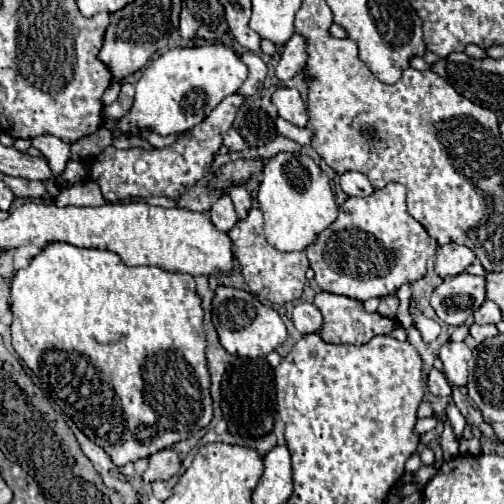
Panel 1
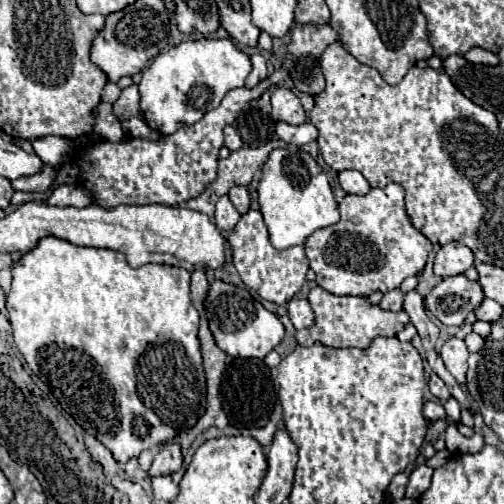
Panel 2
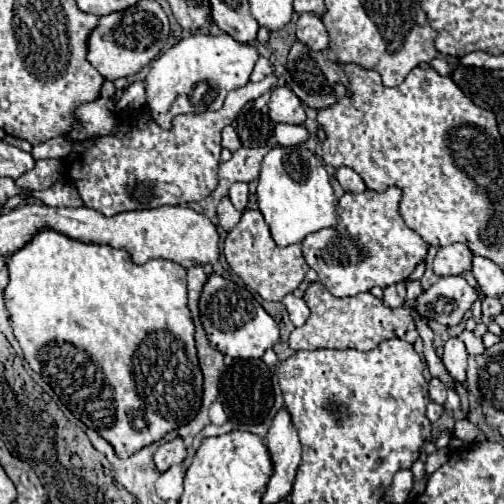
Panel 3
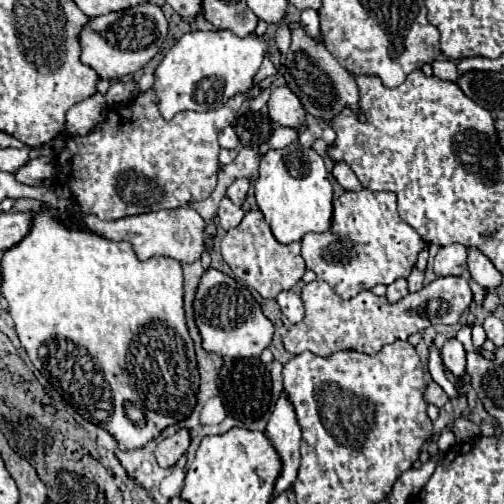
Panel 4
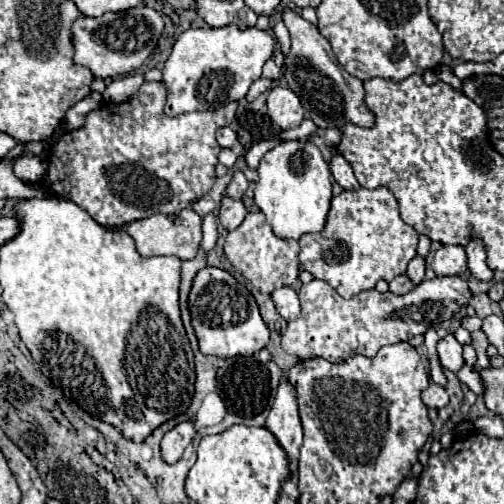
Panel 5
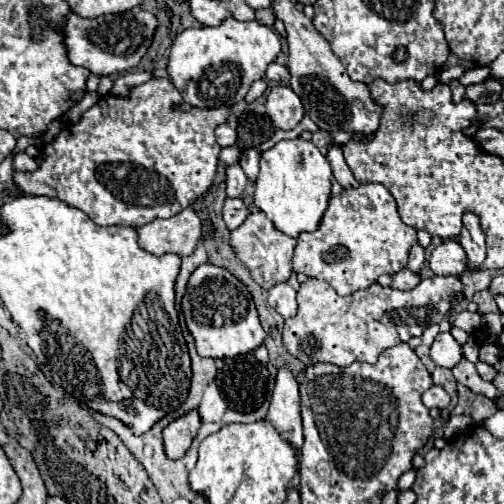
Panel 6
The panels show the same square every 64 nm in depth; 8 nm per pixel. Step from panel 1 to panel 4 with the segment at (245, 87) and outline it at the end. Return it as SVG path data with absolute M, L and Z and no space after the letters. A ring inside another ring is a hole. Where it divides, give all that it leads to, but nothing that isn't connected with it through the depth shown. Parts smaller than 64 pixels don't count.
M264 58L264 62L262 62L260 70L258 70L258 72L256 72L256 76L254 76L254 82L262 82L264 78L274 76L274 74L278 74L278 70L276 70L276 68L274 68L274 64L270 62L270 58Z

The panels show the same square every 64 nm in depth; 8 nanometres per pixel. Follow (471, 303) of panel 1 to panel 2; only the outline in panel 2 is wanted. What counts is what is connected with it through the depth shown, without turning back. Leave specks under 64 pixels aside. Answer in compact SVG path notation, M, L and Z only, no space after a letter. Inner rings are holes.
M464 274L444 278L426 298L428 310L446 326L462 326L466 316L484 300L478 280L468 280Z

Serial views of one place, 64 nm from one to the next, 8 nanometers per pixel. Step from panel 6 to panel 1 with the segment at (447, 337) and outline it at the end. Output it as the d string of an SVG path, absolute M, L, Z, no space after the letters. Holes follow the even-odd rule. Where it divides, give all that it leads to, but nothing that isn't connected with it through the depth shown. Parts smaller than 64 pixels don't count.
M446 342L440 348L438 358L442 360L444 374L452 384L456 384L456 386L466 384L470 356L472 356L472 350L464 342Z

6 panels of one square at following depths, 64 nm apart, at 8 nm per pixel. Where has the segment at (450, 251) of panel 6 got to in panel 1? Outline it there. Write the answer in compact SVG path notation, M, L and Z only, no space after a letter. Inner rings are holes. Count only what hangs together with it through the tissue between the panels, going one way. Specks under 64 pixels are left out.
M444 244L436 252L436 274L440 278L462 274L476 260L474 252L468 246Z

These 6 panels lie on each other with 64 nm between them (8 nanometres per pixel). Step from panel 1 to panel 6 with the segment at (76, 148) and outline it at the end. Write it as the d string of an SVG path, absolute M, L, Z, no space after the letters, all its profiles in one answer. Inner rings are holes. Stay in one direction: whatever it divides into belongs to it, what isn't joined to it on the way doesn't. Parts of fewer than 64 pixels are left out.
M224 20L220 26L210 28L188 28L176 36L170 58L168 58L168 78L182 94L180 110L192 108L218 108L218 106L232 106L244 100L248 88L254 80L264 78L266 66L276 60L280 52L280 38L278 34L254 22L238 22L238 20Z

